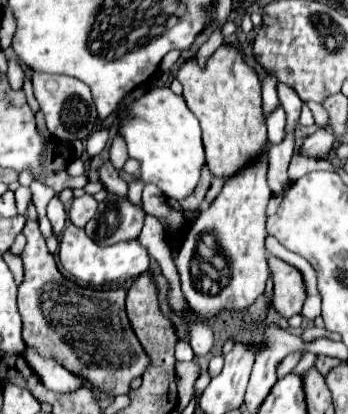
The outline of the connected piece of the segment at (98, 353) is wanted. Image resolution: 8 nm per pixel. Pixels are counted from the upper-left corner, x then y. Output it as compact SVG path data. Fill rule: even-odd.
M26 220L24 226L24 236L26 236L26 246L24 246L24 282L18 288L18 306L20 306L20 316L24 322L22 328L22 338L26 346L36 348L44 356L56 358L64 368L70 372L76 372L86 378L94 388L108 396L120 396L130 392L130 382L134 378L140 378L142 372L150 364L148 352L144 352L142 344L138 342L130 320L124 310L124 290L82 290L78 284L66 280L60 276L54 256L46 248L46 240L38 230L36 220Z

